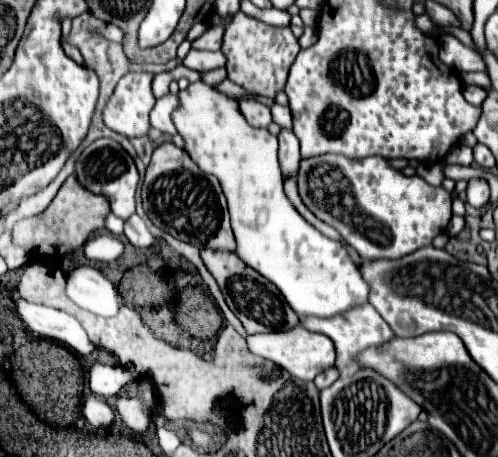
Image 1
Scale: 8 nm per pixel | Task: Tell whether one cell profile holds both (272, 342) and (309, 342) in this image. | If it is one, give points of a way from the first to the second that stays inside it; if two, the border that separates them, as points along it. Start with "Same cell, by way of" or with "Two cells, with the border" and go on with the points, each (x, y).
Same cell, by way of (291, 338)

